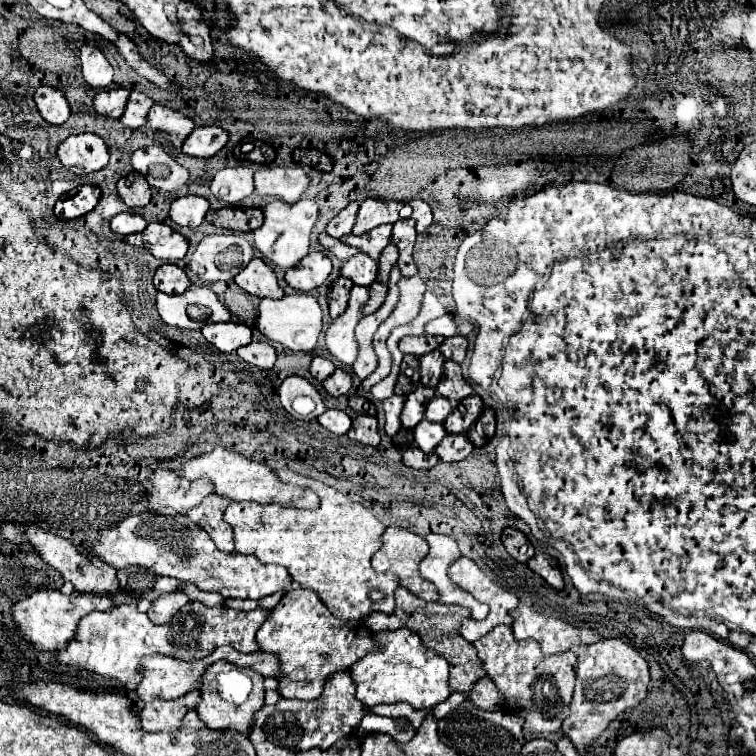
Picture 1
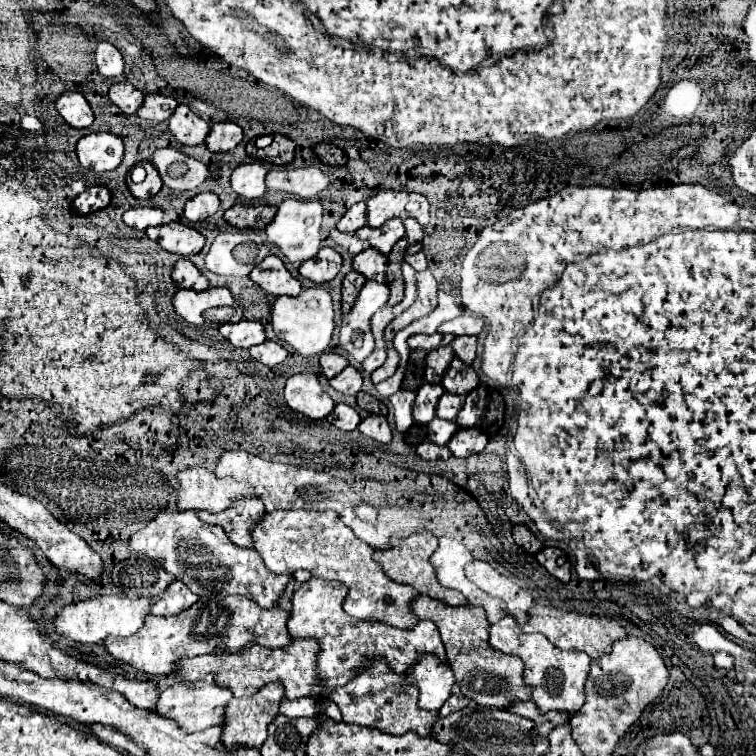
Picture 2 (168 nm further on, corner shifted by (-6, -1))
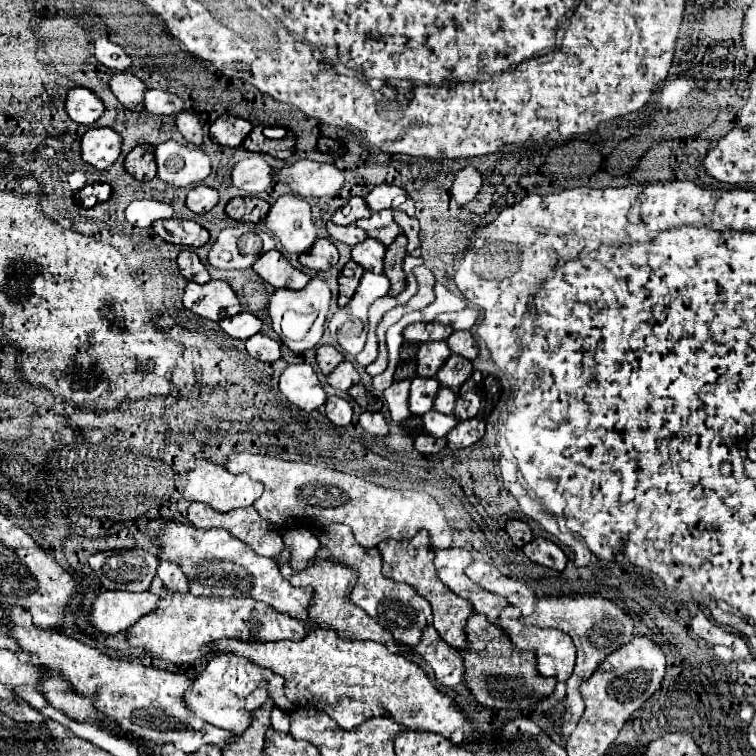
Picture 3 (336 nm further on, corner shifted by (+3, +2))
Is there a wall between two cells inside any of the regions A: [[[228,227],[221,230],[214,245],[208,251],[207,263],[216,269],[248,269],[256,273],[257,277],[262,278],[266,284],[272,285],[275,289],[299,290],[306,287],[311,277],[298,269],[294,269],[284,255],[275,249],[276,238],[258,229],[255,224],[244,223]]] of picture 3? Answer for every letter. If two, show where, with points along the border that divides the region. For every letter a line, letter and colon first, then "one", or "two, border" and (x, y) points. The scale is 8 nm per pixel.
A: two, border (274, 249), (271, 248), (265, 251), (253, 263), (252, 267)

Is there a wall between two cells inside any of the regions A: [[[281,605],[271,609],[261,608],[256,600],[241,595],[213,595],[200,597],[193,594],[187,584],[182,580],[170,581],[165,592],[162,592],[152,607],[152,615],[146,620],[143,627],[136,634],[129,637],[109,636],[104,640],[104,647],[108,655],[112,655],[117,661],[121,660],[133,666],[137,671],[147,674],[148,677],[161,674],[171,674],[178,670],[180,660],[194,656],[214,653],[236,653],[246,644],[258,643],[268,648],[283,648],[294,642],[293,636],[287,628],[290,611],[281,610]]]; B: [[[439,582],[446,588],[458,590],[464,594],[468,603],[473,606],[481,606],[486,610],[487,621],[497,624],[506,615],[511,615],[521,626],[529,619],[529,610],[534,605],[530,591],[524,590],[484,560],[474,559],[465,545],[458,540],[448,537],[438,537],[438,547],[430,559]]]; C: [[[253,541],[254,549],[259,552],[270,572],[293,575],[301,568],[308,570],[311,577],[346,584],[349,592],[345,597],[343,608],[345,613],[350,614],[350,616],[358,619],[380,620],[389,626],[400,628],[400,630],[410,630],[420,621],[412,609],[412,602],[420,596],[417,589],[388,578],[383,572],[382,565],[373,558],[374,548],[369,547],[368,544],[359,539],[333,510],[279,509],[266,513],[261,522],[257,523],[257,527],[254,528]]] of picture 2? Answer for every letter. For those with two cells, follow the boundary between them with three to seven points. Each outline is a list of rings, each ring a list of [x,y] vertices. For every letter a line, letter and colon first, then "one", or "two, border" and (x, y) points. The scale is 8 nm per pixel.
A: two, border (200, 597), (191, 606), (186, 607), (175, 615), (152, 615)
B: two, border (474, 559), (464, 567), (464, 573), (486, 593), (496, 596), (505, 605), (508, 614)
C: one

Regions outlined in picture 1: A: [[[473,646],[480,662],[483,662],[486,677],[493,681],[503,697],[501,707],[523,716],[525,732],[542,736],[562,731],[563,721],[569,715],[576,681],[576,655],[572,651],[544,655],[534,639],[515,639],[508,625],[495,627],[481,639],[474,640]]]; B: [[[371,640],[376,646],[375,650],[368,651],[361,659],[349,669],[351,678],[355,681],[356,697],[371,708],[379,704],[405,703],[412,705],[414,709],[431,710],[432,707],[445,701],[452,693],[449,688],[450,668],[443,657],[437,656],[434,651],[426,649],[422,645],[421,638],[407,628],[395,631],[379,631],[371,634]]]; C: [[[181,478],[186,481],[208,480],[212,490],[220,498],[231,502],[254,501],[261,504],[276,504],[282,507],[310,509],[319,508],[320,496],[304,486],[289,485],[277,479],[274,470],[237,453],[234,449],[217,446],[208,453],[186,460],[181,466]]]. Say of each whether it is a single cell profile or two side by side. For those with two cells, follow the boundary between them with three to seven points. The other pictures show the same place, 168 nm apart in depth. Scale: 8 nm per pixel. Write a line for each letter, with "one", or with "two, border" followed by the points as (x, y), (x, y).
A: one
B: one
C: one

